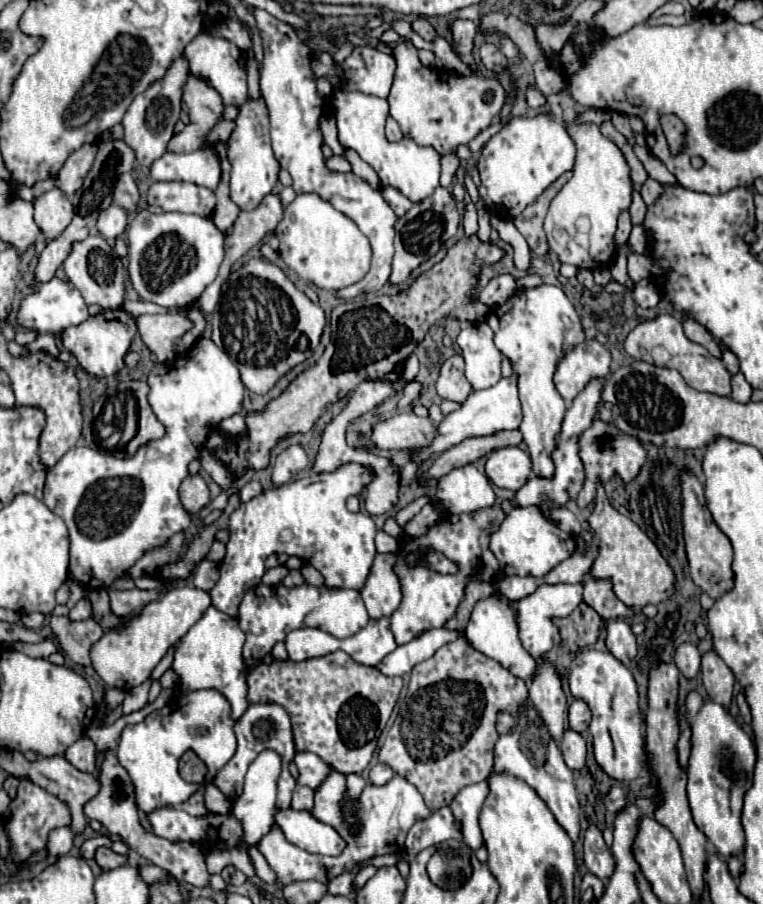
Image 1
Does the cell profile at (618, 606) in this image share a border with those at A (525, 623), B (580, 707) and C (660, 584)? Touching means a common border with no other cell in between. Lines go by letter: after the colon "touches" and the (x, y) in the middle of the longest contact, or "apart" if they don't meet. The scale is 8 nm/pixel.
A: touches (582, 591)
B: apart
C: touches (614, 591)

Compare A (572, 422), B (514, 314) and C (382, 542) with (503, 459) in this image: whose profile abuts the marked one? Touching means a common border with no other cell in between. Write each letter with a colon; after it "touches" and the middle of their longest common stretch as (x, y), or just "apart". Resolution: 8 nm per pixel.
A: touches (524, 483)
B: touches (530, 458)
C: apart

